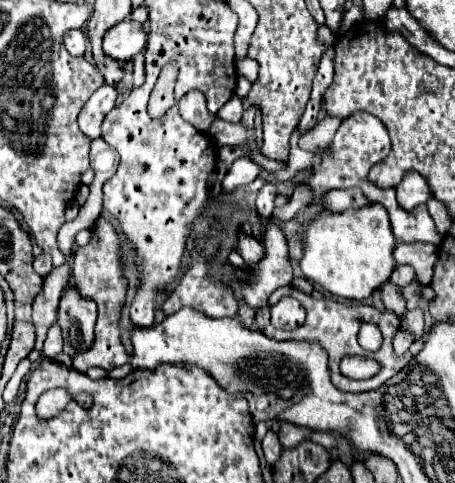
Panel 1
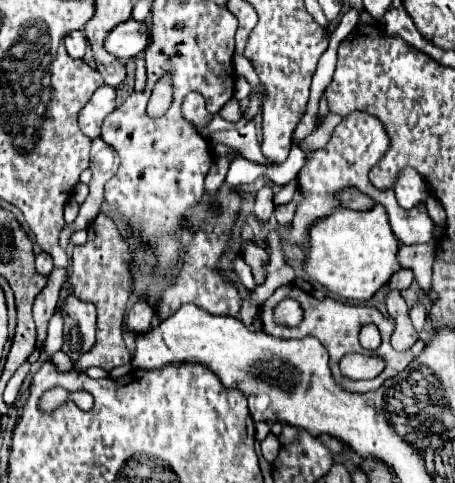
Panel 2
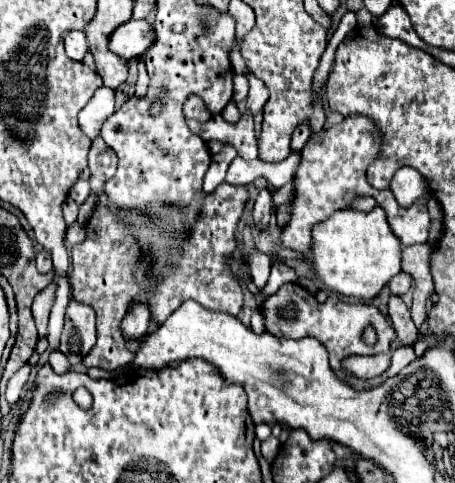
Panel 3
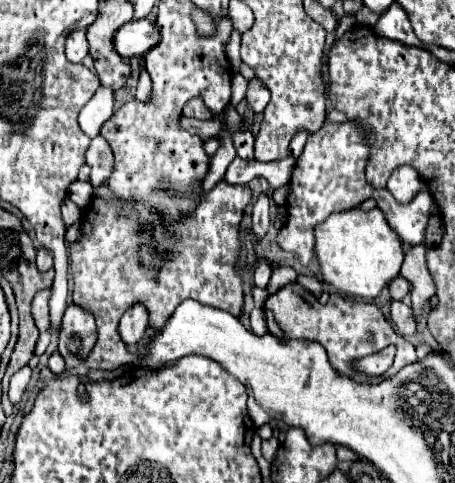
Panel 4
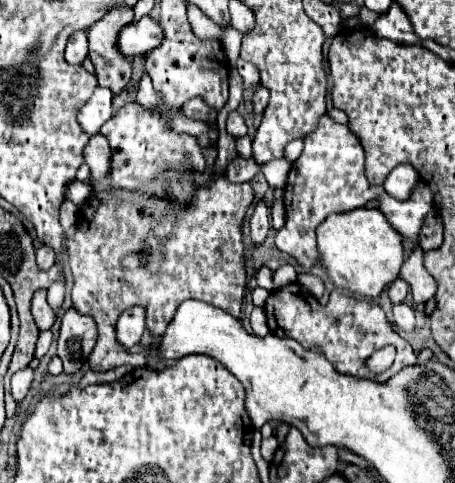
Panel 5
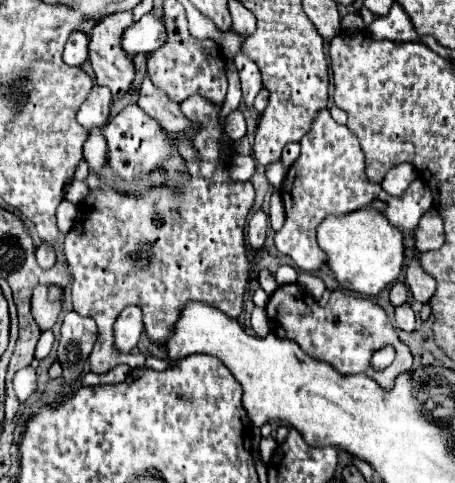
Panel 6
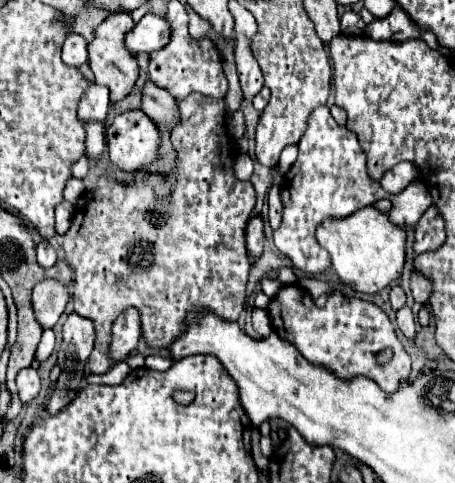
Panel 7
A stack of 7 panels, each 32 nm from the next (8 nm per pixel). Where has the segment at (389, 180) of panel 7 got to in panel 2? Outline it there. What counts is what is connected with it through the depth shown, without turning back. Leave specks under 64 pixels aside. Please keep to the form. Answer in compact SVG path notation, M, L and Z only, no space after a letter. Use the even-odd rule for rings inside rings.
M404 168L402 172L398 172L392 190L402 208L412 208L430 196L426 180L414 168Z

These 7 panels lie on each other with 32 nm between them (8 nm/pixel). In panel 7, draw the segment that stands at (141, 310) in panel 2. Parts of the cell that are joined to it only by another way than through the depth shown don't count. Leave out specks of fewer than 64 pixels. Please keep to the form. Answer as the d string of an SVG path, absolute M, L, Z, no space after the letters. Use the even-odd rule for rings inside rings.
M124 310L112 324L112 342L110 342L110 360L112 366L122 362L136 348L140 338L140 318L136 310Z

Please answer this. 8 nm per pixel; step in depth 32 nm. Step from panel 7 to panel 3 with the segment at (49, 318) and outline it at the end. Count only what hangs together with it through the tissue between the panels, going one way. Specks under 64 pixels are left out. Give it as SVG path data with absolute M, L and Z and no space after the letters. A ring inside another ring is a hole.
M52 282L48 288L44 288L42 292L36 294L32 303L32 316L36 320L36 328L38 328L40 336L46 336L48 316L50 316L50 308L54 302L54 290L56 290L56 284Z

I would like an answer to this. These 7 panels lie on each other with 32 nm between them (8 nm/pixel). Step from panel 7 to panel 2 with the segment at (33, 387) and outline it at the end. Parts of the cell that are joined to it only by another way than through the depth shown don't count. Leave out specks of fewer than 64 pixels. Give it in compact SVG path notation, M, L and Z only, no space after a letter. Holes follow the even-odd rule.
M24 362L24 364L16 370L16 374L8 381L3 395L7 405L13 405L18 399L22 382L26 380L28 372L30 372L30 362Z

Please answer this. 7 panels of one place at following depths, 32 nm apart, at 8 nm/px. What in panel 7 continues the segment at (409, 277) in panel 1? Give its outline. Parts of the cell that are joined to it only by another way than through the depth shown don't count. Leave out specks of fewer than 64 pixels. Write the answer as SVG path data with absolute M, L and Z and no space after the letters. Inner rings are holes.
M400 286L390 290L390 304L392 304L394 310L400 310L406 304L406 294L404 294L404 290Z

